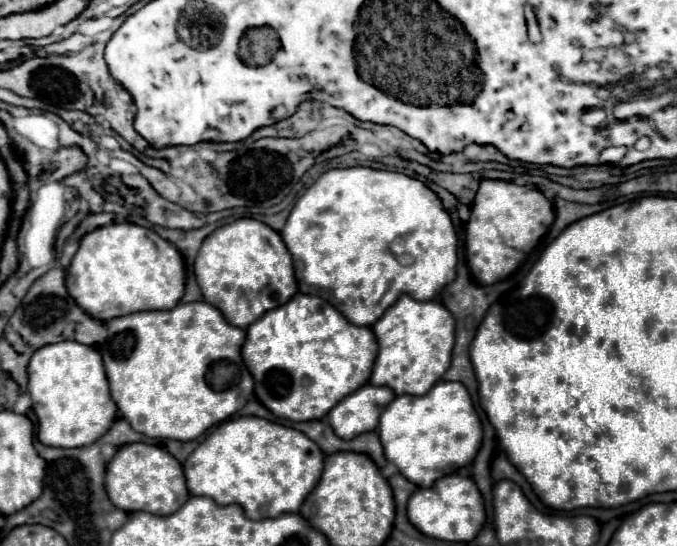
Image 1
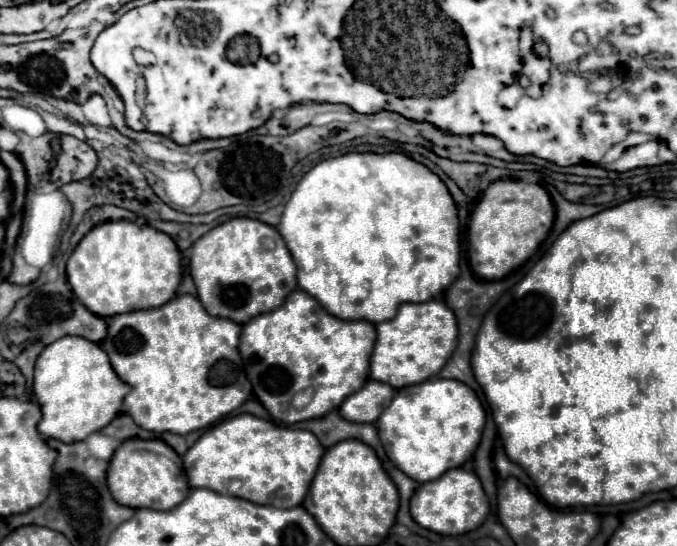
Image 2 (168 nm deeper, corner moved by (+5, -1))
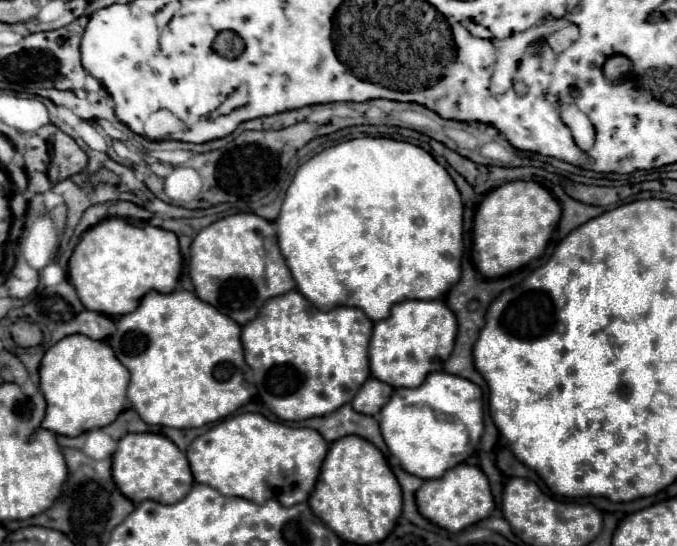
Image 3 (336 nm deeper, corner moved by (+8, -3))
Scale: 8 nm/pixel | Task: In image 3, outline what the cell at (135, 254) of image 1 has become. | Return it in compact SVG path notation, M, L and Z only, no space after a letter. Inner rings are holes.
M105 218L91 226L69 258L69 280L81 304L93 312L121 316L133 312L149 290L173 292L181 274L179 240L145 220Z

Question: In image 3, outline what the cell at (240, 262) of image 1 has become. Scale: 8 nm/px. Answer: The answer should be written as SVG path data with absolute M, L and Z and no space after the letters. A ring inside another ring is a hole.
M251 212L225 216L203 228L191 244L189 274L195 294L241 326L253 320L269 298L295 288L295 280L277 248L273 222Z

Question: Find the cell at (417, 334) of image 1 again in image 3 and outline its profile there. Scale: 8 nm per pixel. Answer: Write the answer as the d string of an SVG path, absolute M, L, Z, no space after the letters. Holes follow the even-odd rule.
M405 300L401 304L395 304L389 318L375 322L373 336L369 342L371 376L391 384L393 388L417 388L425 382L429 372L443 370L443 362L449 358L453 350L455 336L457 336L457 320L443 300Z

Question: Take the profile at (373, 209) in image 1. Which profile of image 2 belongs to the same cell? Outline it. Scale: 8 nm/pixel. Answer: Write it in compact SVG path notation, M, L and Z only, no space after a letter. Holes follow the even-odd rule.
M344 154L338 158L330 158L330 160L322 160L320 164L316 164L296 186L296 190L292 192L284 214L280 218L280 224L276 226L280 236L284 238L294 264L298 268L298 286L312 294L332 316L342 318L342 320L368 320L372 324L378 322L386 322L396 314L396 308L404 302L426 302L436 298L438 294L442 294L460 274L458 268L458 258L460 258L460 246L458 246L458 216L456 216L456 206L452 196L448 194L448 188L444 186L444 182L432 174L430 170L426 170L422 164L414 162L412 158L404 156L404 154Z

